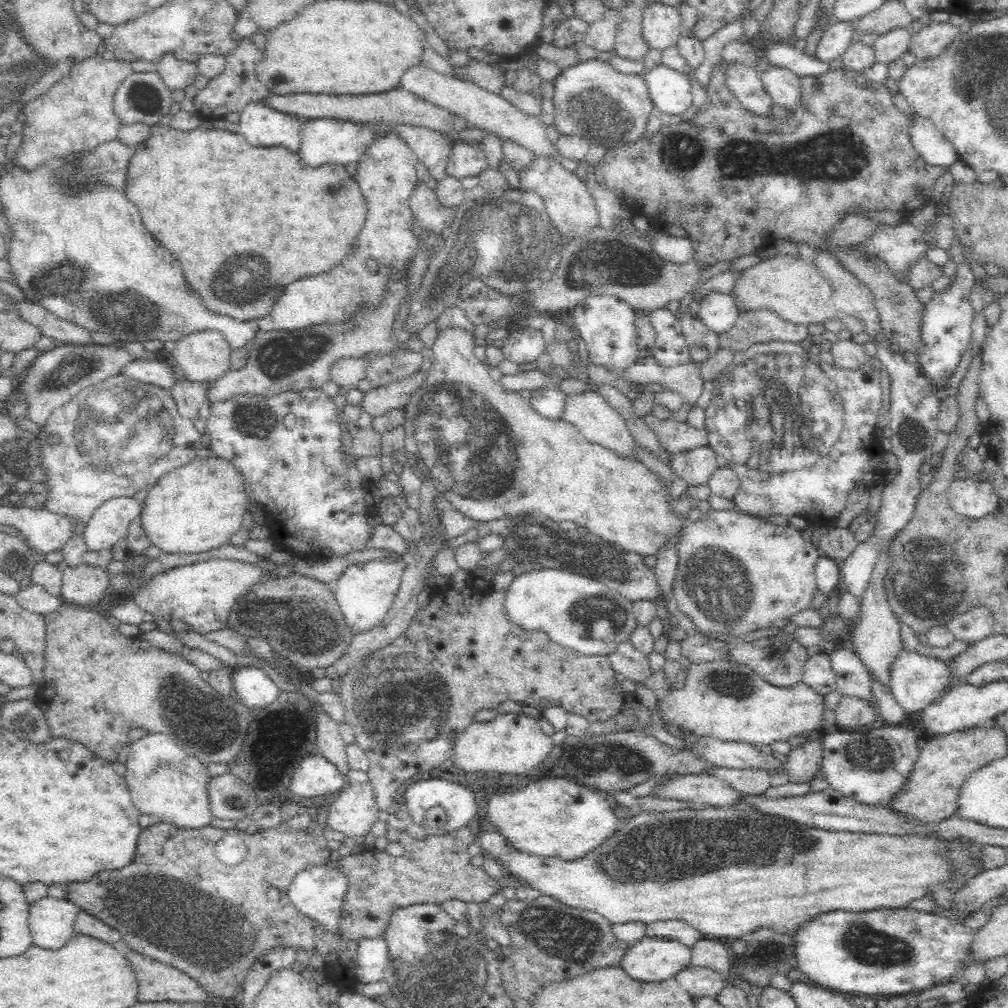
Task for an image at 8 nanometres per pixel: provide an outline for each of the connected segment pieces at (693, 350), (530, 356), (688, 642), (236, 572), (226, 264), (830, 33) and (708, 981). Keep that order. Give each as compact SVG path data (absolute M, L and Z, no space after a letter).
M686 311L680 314L680 319L689 355L694 363L704 362L711 355L720 352L718 335L700 317L691 316Z
M527 327L518 332L513 332L504 339L503 358L516 364L534 361L545 351L545 340L542 331Z
M689 634L680 641L681 657L685 657L692 663L710 663L716 660L727 659L727 653L731 650L730 644L717 638L711 639L702 634Z
M216 558L167 570L150 579L144 585L144 590L140 588L128 597L146 613L155 615L156 620L163 626L172 619L179 619L189 627L190 631L206 635L208 632L231 630L228 616L234 604L242 596L254 592L256 588L260 590L260 583L268 579L278 580L279 577L286 577L286 574L268 575L268 572L258 568L257 564Z
M154 125L151 127L150 137L133 148L134 152L130 166L128 166L128 176L126 176L126 196L130 198L130 202L134 206L138 206L138 210L142 214L144 228L156 238L156 242L160 246L164 246L168 252L172 252L172 256L182 264L184 280L200 297L200 303L204 304L208 311L217 315L228 315L239 321L249 321L266 316L276 299L281 295L280 286L286 286L286 284L290 284L302 276L326 272L334 264L344 260L344 256L352 250L352 244L354 244L354 240L356 240L356 236L364 224L366 203L364 203L364 197L361 196L356 180L347 172L345 167L336 164L324 164L316 168L300 168L297 154L290 153L283 147L254 148L246 142L246 138L236 128L205 130L199 127L190 131L178 131L169 125Z
M836 20L824 28L815 56L821 61L830 62L844 54L855 39L857 37L851 23Z
M694 965L677 972L674 977L695 998L718 996L726 986L726 980L720 973Z

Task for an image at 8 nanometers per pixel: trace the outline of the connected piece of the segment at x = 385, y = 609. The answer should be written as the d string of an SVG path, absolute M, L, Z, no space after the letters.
M407 557L400 559L376 559L364 564L351 564L344 570L335 583L334 596L340 606L340 611L346 619L346 625L354 635L367 629L372 629L380 623L390 611L397 596L402 572L407 565Z

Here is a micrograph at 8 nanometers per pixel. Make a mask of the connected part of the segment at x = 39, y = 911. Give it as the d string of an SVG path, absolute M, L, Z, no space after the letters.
M46 896L30 904L28 926L32 944L50 950L62 948L75 934L73 926L78 912L79 908L68 898L58 899Z

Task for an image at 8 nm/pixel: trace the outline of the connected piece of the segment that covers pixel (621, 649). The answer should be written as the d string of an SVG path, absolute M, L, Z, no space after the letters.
M629 641L620 643L613 654L608 655L608 661L615 673L621 673L625 679L642 683L654 674L648 655L640 653Z

